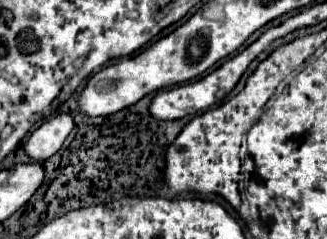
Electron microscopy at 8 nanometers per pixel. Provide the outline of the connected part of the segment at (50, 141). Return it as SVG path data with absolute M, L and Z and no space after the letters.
M61 113L57 117L53 117L51 121L43 123L39 129L35 129L27 143L23 145L25 155L31 157L33 161L45 161L51 155L55 155L63 141L67 139L67 135L73 129L73 117L69 113Z

